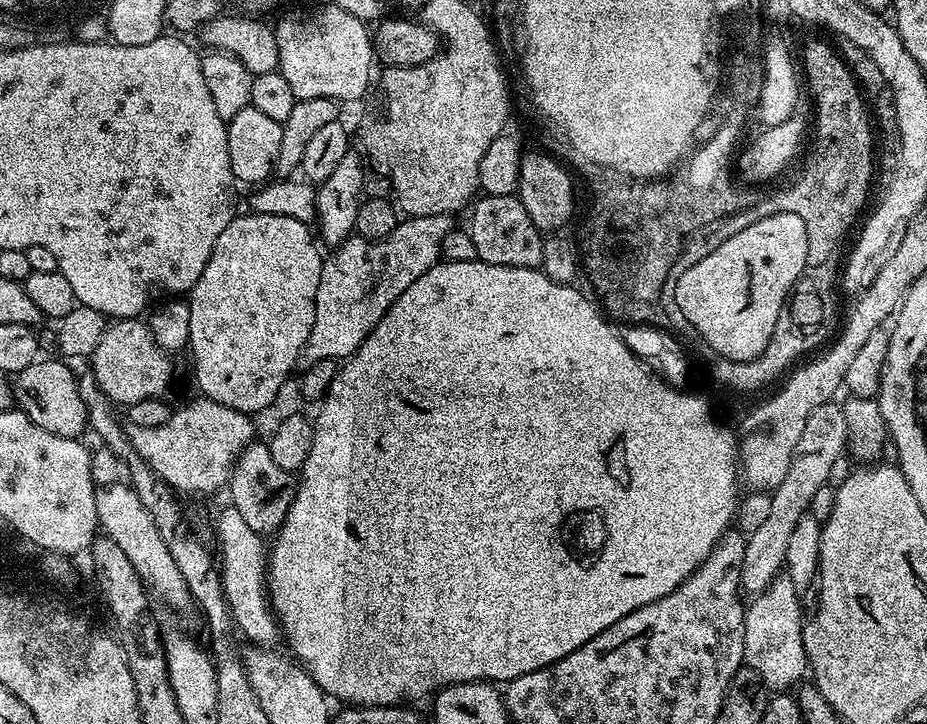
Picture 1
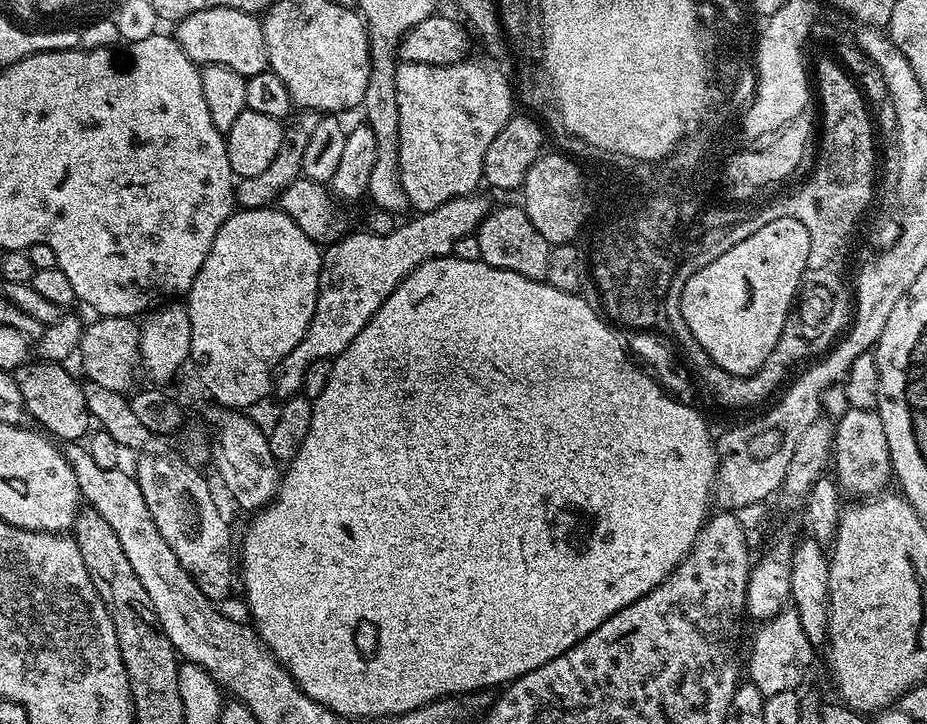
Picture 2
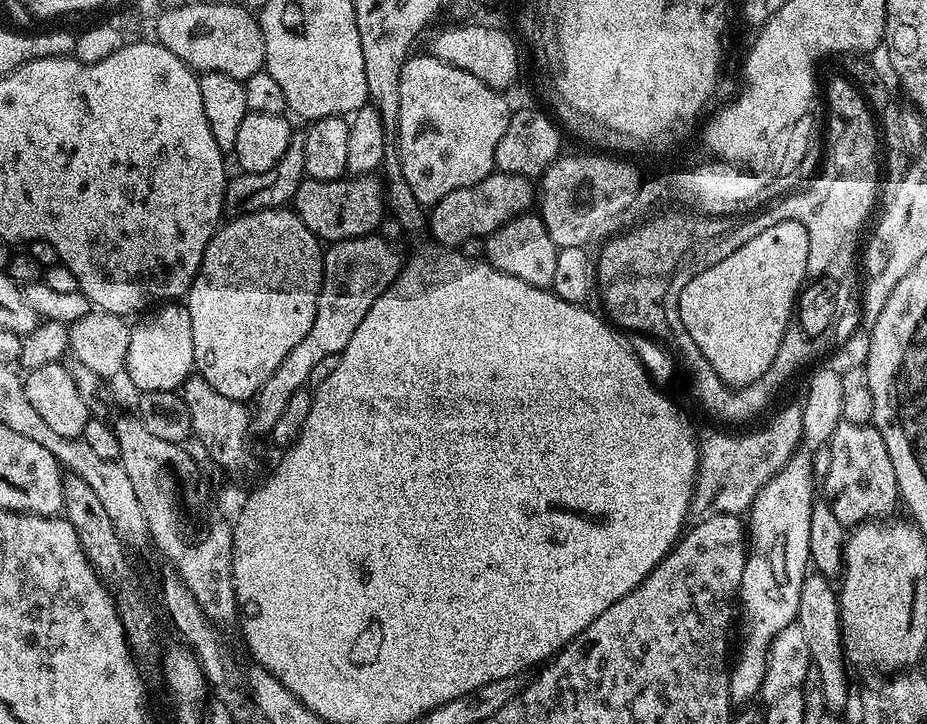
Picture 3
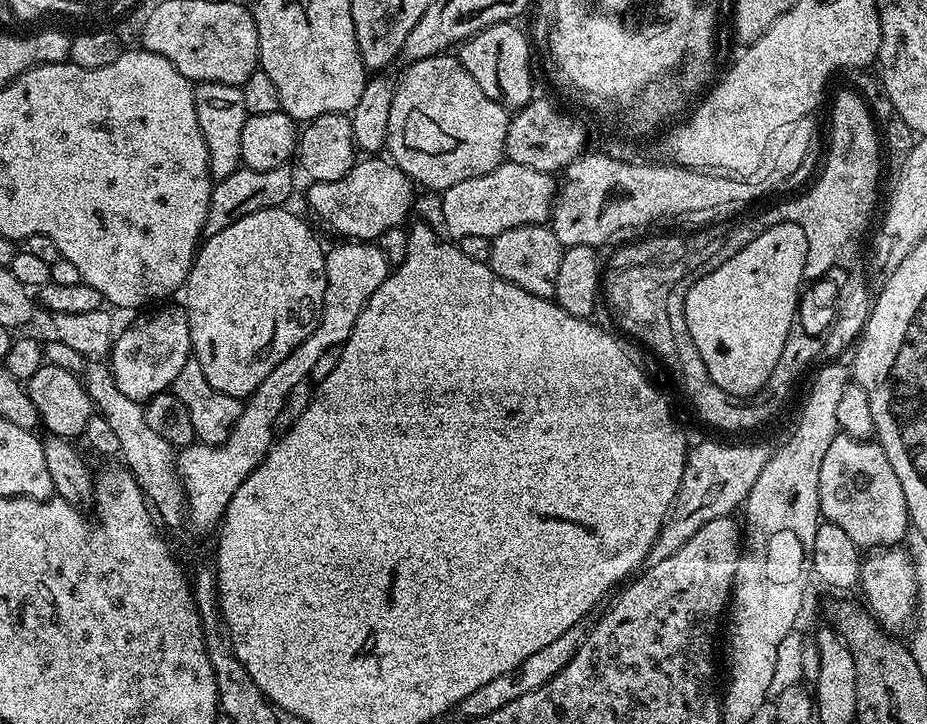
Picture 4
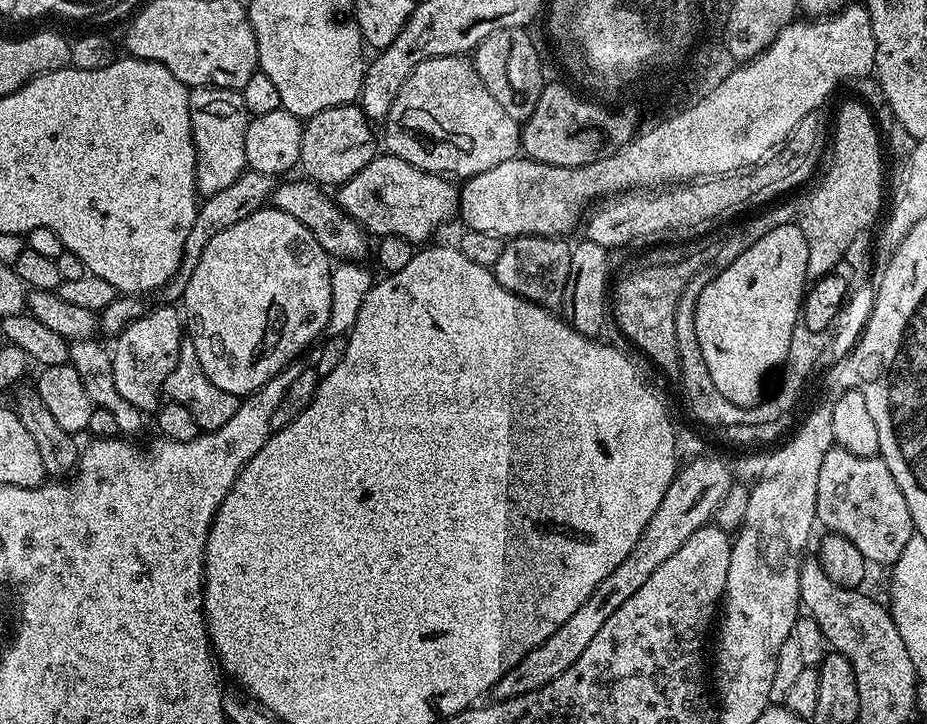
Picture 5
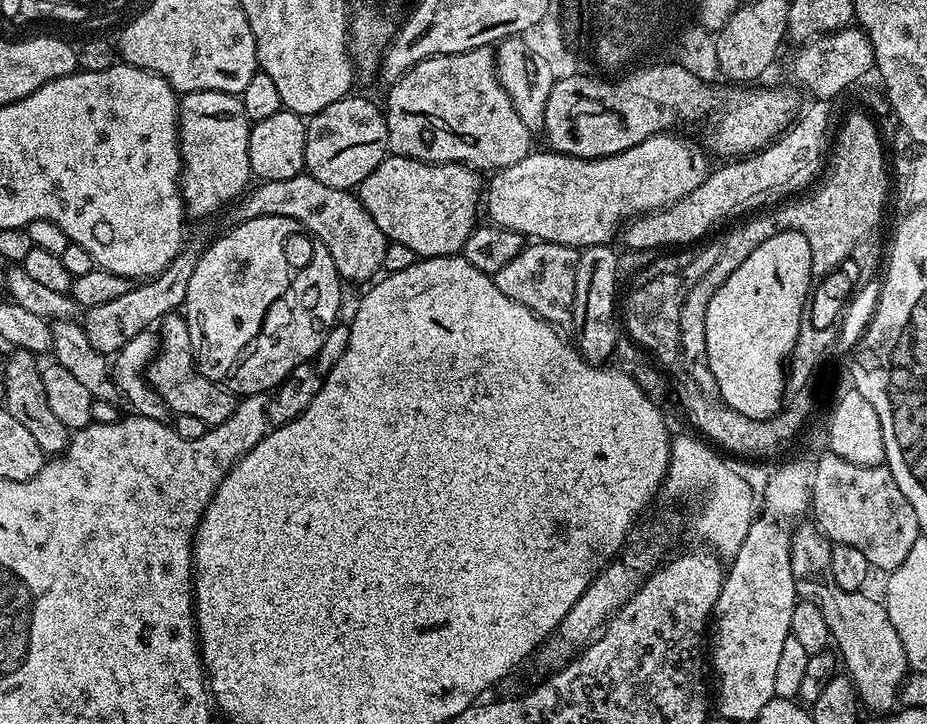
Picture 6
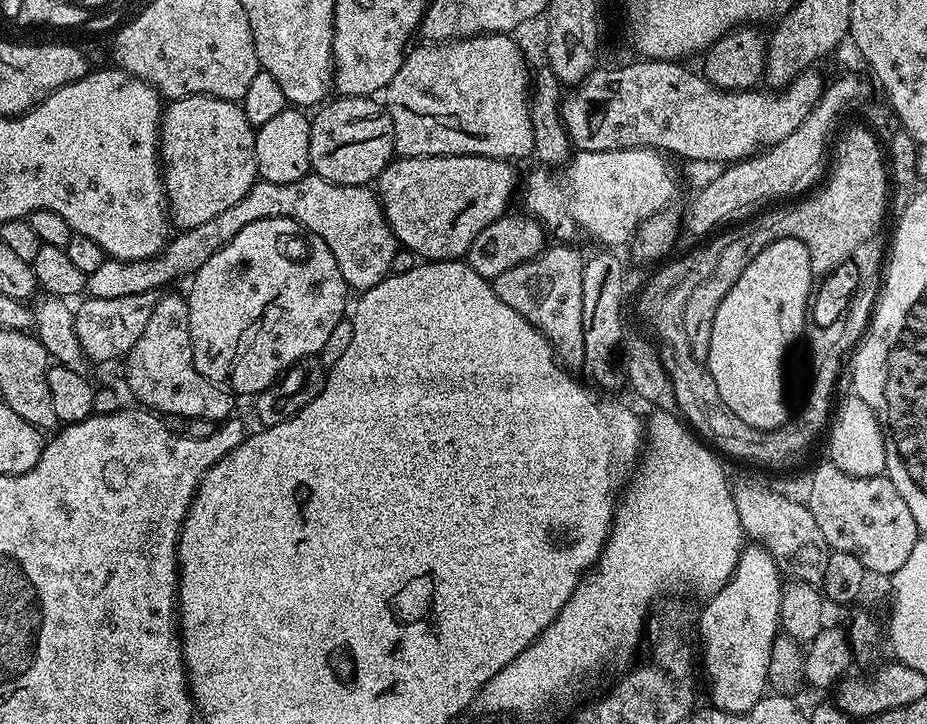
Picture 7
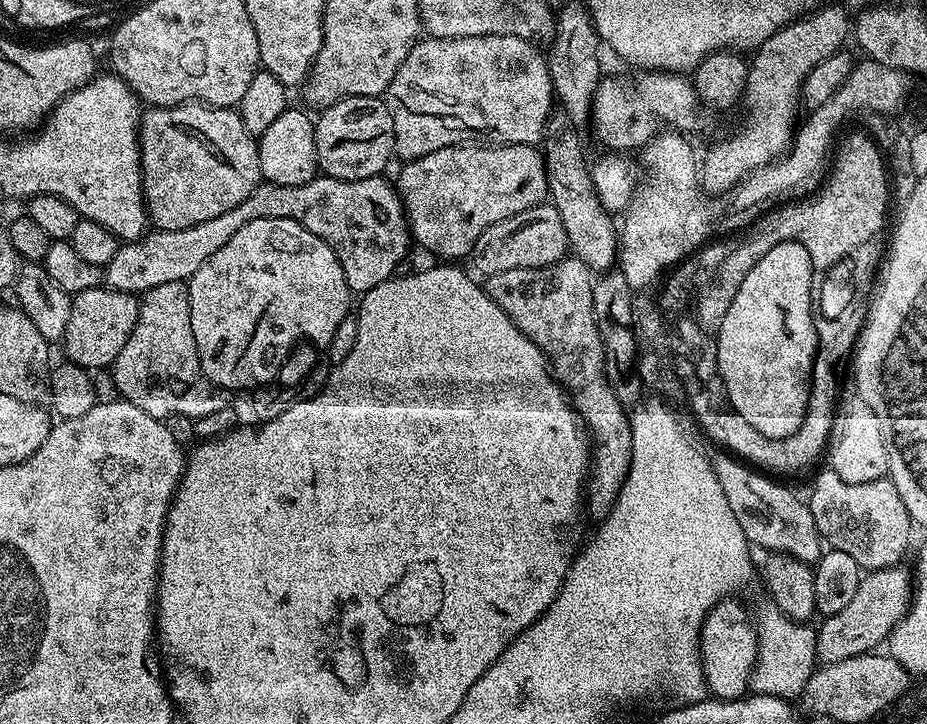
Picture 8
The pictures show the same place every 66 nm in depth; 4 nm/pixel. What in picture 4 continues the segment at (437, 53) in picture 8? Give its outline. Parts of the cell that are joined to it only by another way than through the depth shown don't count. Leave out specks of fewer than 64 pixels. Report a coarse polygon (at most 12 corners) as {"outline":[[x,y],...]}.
{"outline":[[451,55],[395,85],[386,152],[435,194],[505,159],[509,109]]}

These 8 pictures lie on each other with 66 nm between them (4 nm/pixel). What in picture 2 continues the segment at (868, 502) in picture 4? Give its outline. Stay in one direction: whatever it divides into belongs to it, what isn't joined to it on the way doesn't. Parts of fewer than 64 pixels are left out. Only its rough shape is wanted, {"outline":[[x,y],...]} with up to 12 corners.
{"outline":[[878,412],[837,417],[832,466],[845,495],[870,498],[892,474]]}

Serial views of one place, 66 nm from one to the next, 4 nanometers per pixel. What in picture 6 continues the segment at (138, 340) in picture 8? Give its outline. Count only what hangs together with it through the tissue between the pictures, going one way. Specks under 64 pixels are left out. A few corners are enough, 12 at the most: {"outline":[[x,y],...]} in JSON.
{"outline":[[179,311],[159,321],[146,375],[173,413],[226,422],[237,397],[196,369]]}

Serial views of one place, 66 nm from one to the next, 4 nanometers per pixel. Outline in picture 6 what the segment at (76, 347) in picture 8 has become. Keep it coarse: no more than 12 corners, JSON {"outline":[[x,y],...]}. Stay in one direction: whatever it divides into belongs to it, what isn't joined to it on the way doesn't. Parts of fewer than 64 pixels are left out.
{"outline":[[189,235],[159,276],[83,313],[90,346],[117,354],[184,303],[206,240]]}

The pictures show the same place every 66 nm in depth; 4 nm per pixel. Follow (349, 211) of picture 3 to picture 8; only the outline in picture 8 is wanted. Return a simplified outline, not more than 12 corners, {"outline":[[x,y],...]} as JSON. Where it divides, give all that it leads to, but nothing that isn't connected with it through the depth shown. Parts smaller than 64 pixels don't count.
{"outline":[[465,142],[395,177],[411,239],[467,257],[545,203],[539,147]]}

